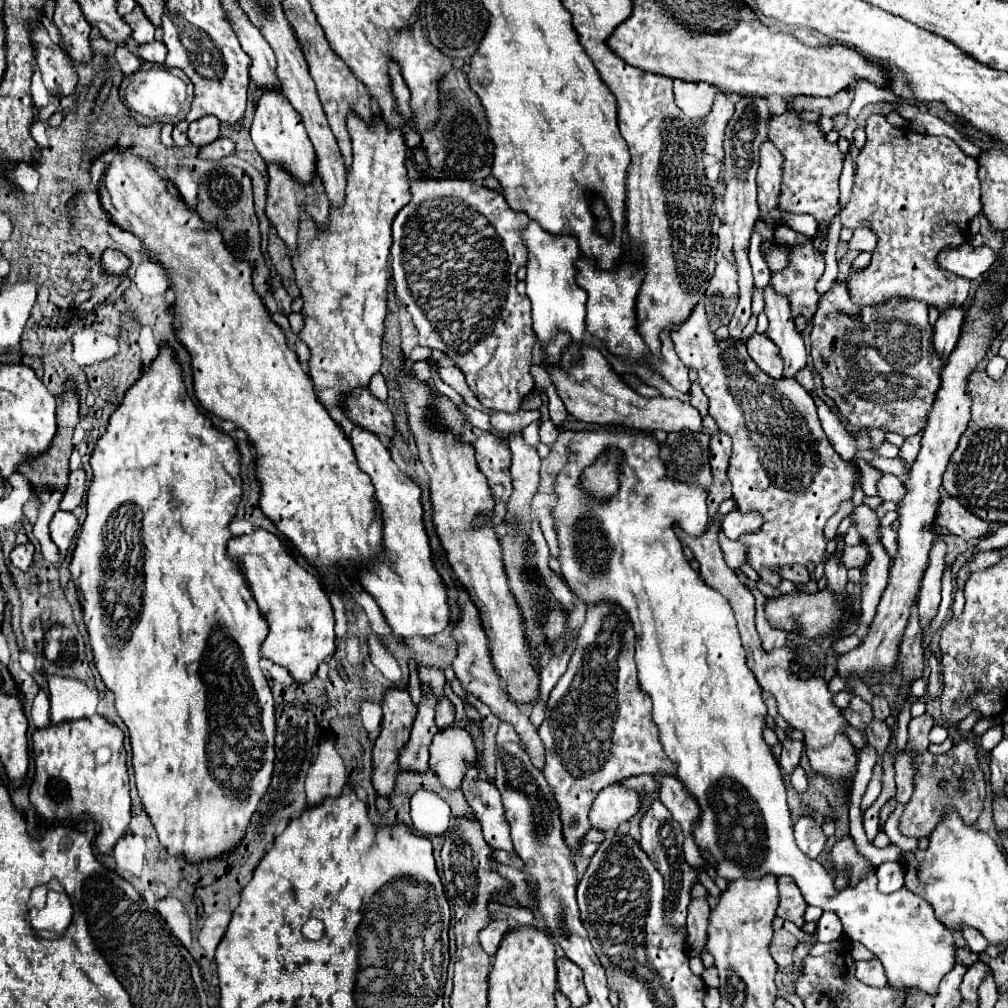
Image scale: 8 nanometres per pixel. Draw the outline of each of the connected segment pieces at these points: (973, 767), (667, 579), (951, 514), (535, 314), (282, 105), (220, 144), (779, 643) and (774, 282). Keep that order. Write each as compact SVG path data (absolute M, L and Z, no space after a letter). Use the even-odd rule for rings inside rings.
M962 736L946 754L914 754L914 792L910 802L906 804L902 818L898 822L898 830L910 838L928 838L932 830L938 826L946 810L956 810L964 824L974 824L982 812L984 796L986 796L986 782L984 772L978 762L978 746L974 738Z
M608 424L592 426L588 430L574 430L574 438L568 448L568 462L558 472L554 482L556 508L552 510L560 546L560 576L582 604L592 606L608 602L620 606L628 614L636 632L634 660L638 666L640 690L652 698L652 722L658 728L666 756L678 762L678 776L688 792L696 796L702 810L700 820L694 824L696 844L718 860L718 876L724 876L726 880L762 878L766 874L792 876L808 906L836 912L842 922L844 936L866 946L884 964L888 984L892 988L914 988L936 996L940 980L956 964L956 944L952 932L936 920L930 904L916 894L910 894L906 888L892 894L882 894L874 872L866 872L858 884L838 890L834 886L834 876L820 862L808 858L794 842L794 820L786 804L786 788L780 766L762 738L762 728L766 724L762 688L746 666L732 608L726 604L722 594L706 586L700 574L692 570L674 532L674 524L692 536L702 536L708 530L706 490L696 482L686 484L672 478L666 472L666 464L660 460L658 440L636 428ZM610 448L622 454L622 462L618 464L620 488L610 498L594 498L582 490L582 474ZM596 530L600 530L598 538L594 536ZM598 540L608 548L598 550Z
M944 496L938 508L938 518L936 524L964 540L972 540L972 538L982 538L990 534L990 524L980 520L978 516L970 514L966 508L962 508L956 498Z
M528 222L526 228L522 230L522 240L528 250L528 260L526 260L526 290L528 298L532 302L532 322L534 322L534 332L538 334L542 342L542 350L548 344L548 340L558 332L564 330L568 332L576 342L584 338L586 326L586 292L576 284L576 260L580 258L580 248L578 248L578 238L572 234L560 234L554 236L538 222Z
M264 90L256 104L256 114L252 122L252 142L256 144L260 156L266 162L276 162L286 172L294 174L300 182L310 184L314 172L314 148L302 124L302 116L292 108L288 98L280 90Z
M220 136L214 142L210 142L210 144L200 148L200 158L220 160L220 158L232 154L232 152L234 152L234 142L230 138L226 138L226 136Z
M738 570L736 574L738 574L740 582L746 584L746 586L752 590L752 594L754 594L754 598L756 598L756 630L758 630L758 634L760 634L762 648L764 648L764 650L772 650L772 648L782 648L782 646L786 646L786 632L780 630L780 628L770 626L768 620L766 620L766 616L764 616L764 606L766 606L768 598L758 590L756 582L748 580L748 576L746 576L742 570Z
M812 240L804 242L804 244L796 244L792 248L788 248L788 266L780 272L774 272L770 278L770 286L776 294L782 294L788 298L790 302L790 316L804 316L806 324L812 320L816 308L818 308L818 292L816 292L816 282L822 278L824 274L824 256L820 252L814 250Z

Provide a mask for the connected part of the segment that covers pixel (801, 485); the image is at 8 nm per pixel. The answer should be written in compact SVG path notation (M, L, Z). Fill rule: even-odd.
M700 300L686 322L674 326L670 336L676 346L676 354L680 360L698 372L698 382L704 394L710 398L710 414L716 418L716 424L722 432L732 438L732 456L728 468L728 480L732 484L734 500L738 510L758 510L764 516L764 524L754 534L744 534L738 540L748 546L750 566L762 576L764 582L778 586L782 578L778 578L772 568L784 564L802 564L808 562L818 564L824 558L826 540L824 540L824 524L838 510L842 500L852 498L854 494L854 464L842 462L832 444L828 442L812 396L798 384L794 378L774 380L768 374L762 374L758 366L754 366L752 358L746 352L746 346L740 340L724 340L716 342L714 334L710 334L710 326L706 326L704 300Z

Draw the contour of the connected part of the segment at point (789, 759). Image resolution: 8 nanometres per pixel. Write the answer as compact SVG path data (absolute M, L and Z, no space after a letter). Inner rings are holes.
M786 736L786 740L782 742L782 754L780 754L780 766L786 774L790 774L794 770L794 766L798 766L800 752L802 752L802 742Z

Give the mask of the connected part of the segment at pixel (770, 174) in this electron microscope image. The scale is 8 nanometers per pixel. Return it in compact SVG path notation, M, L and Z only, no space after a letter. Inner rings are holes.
M764 140L760 146L760 166L756 174L756 186L758 186L758 204L760 204L760 216L770 226L780 226L780 222L770 220L768 212L778 206L778 194L780 194L780 168L782 166L782 154L778 154L778 148Z

